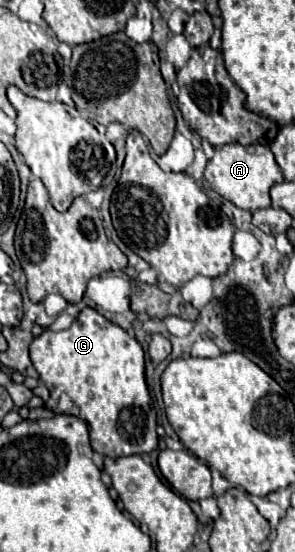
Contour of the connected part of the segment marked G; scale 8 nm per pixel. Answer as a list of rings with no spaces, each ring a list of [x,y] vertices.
[[[82,309],[70,329],[40,333],[30,345],[30,359],[50,391],[46,407],[58,411],[58,397],[66,393],[78,407],[78,417],[88,423],[94,451],[116,459],[150,453],[158,447],[156,413],[150,407],[144,379],[142,345],[96,309]]]

